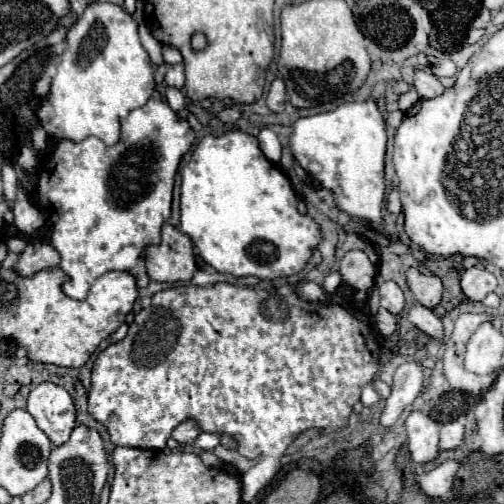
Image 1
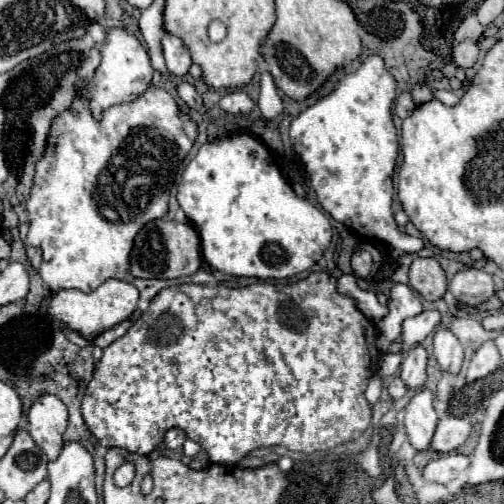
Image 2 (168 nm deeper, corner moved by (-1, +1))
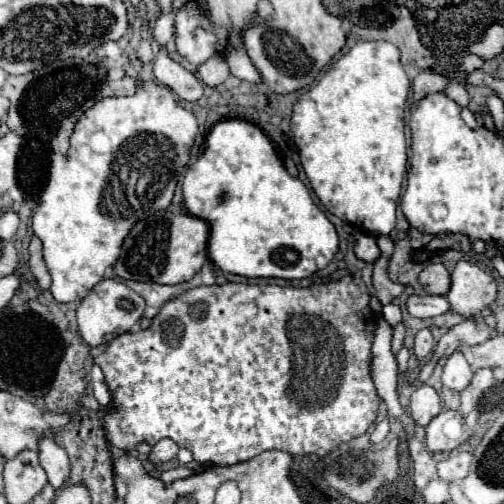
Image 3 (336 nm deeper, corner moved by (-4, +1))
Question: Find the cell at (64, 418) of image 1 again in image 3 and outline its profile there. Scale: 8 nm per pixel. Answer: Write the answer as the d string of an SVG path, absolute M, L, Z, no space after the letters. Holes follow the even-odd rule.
M52 438L40 440L40 464L48 474L48 482L60 490L70 478L70 460L62 446L58 446Z

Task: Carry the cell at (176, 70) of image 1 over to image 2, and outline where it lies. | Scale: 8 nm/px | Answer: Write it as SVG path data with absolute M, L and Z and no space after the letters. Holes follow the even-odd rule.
M165 34L161 44L163 44L163 56L165 56L169 72L177 78L183 78L191 66L191 56L189 56L187 48L173 34Z

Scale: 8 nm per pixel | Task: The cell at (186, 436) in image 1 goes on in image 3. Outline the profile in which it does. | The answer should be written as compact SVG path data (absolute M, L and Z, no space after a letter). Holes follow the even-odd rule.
M162 440L156 446L152 446L152 450L148 454L148 460L152 464L162 464L162 462L168 462L168 460L176 458L176 454L178 454L178 444L172 442L172 440Z

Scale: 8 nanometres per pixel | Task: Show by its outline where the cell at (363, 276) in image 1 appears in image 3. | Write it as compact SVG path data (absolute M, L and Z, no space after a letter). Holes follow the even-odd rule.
M360 232L356 236L356 242L354 242L354 252L360 260L364 262L374 262L378 256L380 256L380 248L376 244L376 236L372 234L366 234L366 232Z

